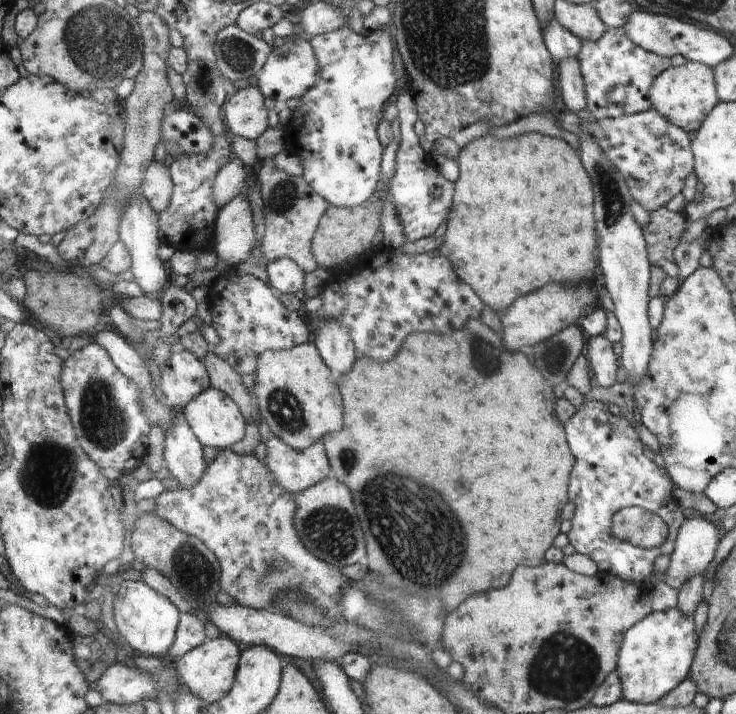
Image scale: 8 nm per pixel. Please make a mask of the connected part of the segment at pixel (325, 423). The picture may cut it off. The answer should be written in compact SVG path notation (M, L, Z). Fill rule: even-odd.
M302 343L292 349L265 350L257 361L253 392L266 433L281 438L294 450L310 448L324 434L338 432L344 424L344 399L334 384L330 369L314 343Z

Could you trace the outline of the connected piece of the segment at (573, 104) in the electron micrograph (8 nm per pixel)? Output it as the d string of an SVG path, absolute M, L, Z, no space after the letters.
M576 57L559 62L559 94L563 109L578 112L587 106L586 91L580 65Z

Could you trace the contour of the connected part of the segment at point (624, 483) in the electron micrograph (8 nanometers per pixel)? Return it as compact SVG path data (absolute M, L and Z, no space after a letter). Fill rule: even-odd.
M582 403L576 408L574 416L565 423L565 434L570 434L570 450L578 454L578 466L574 466L574 474L570 474L569 485L571 502L575 504L571 528L567 533L569 543L580 552L589 556L598 566L598 574L603 570L622 580L649 586L653 582L653 566L660 555L670 555L676 548L676 532L678 526L685 522L684 514L680 512L678 504L672 506L672 480L665 468L652 466L652 460L644 456L644 446L636 434L636 430L624 420L621 415L615 416L608 412L607 404ZM626 507L640 507L659 515L669 527L669 536L657 547L645 549L622 541L612 534L612 520L618 512Z

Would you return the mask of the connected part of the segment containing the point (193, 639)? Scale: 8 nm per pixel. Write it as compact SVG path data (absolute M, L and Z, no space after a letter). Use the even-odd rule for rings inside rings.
M182 613L181 625L170 654L175 658L182 658L195 648L202 646L210 638L207 633L205 622L194 613Z

